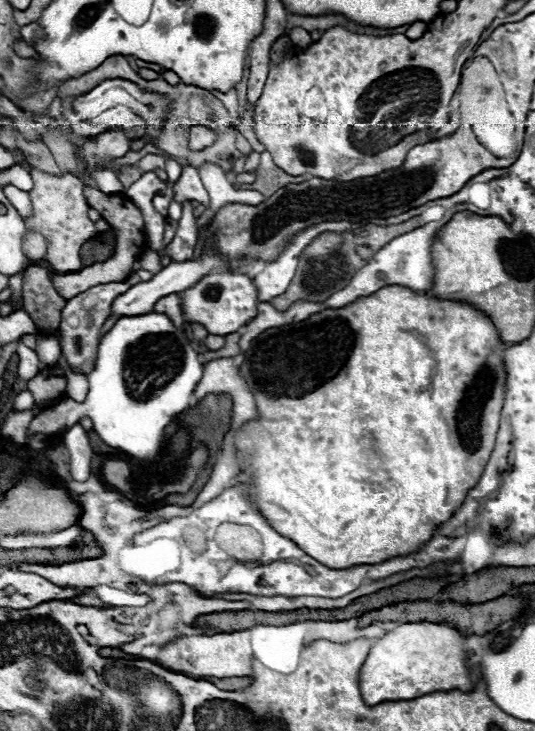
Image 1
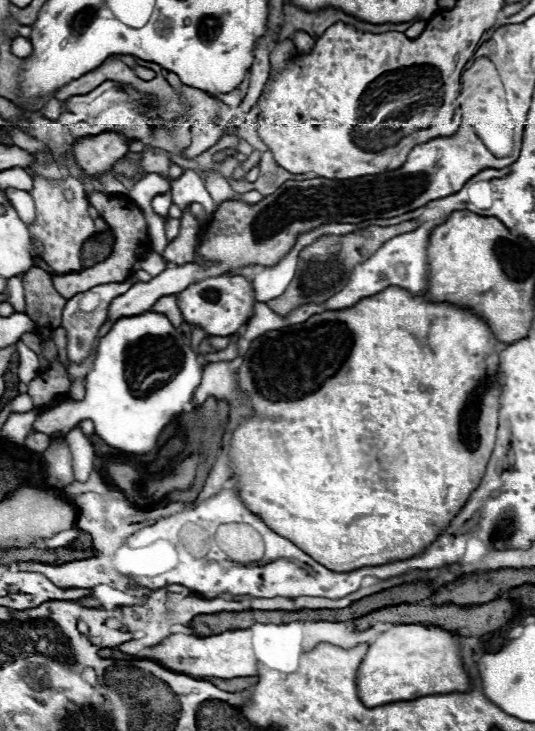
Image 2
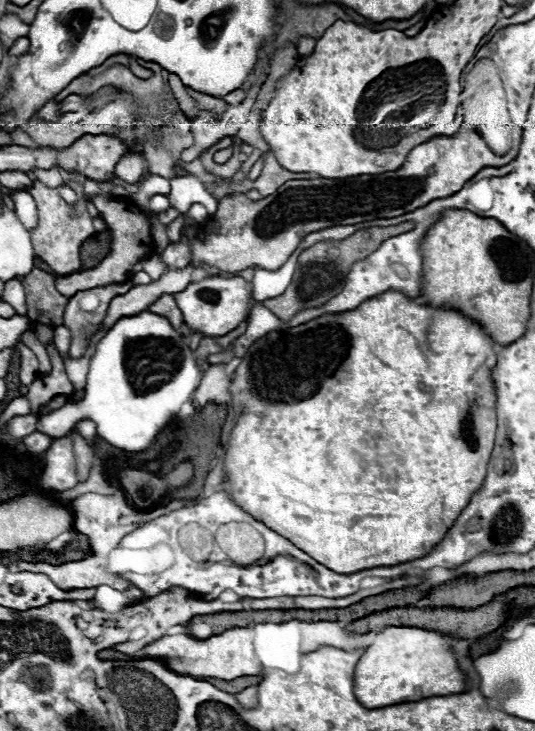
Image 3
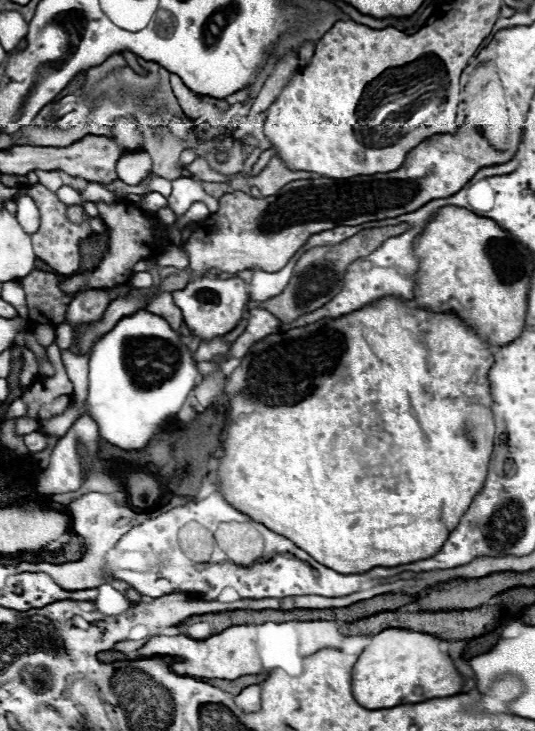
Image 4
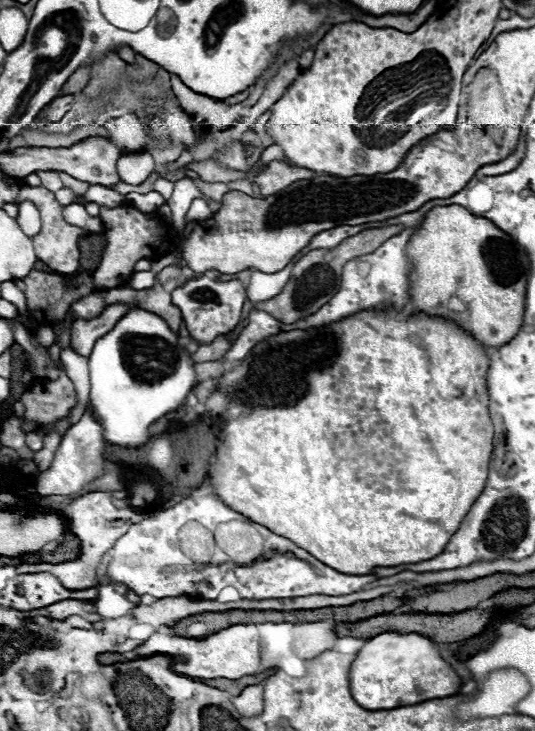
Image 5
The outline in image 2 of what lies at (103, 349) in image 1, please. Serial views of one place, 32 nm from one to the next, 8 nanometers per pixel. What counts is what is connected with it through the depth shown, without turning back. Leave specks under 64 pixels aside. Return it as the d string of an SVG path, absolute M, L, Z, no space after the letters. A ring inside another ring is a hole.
M144 312L138 316L124 316L96 348L92 370L86 376L86 382L90 384L86 398L82 402L64 400L62 404L40 412L32 424L32 432L64 436L82 418L90 418L96 434L108 446L146 456L158 448L164 426L182 412L186 402L190 402L200 378L202 364L198 364L196 352L164 314Z

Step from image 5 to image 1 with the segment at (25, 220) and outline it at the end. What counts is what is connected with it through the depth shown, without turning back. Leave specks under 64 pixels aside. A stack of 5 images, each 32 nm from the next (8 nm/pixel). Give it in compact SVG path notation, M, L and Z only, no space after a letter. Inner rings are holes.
M8 184L8 186L4 186L4 194L6 194L6 198L14 204L14 208L18 210L18 214L20 214L22 218L30 216L32 206L30 206L30 198L28 198L28 194L26 194L24 190L18 190L16 186Z

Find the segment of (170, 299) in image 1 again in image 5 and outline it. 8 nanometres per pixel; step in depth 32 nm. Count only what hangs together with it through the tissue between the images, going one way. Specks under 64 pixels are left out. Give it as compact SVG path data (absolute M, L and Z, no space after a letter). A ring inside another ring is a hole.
M152 286L148 290L132 290L132 288L112 288L106 294L106 304L116 304L116 302L136 302L140 308L162 316L174 332L178 332L182 314L180 310L172 304L170 292L166 292L162 286Z

